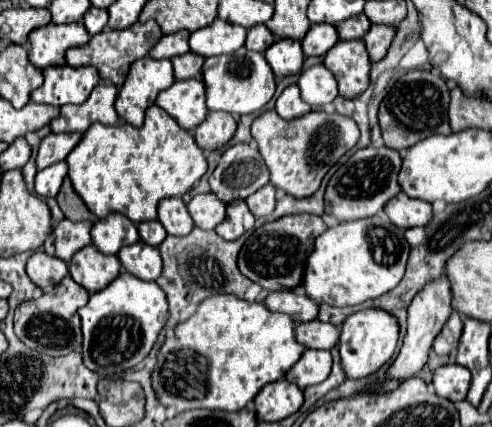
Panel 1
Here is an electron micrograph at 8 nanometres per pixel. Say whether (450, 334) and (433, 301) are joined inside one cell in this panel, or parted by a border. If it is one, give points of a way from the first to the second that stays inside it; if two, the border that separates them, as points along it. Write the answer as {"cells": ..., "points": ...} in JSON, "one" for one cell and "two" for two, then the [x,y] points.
{"cells":"two","points":[[432,354],[431,347],[433,341],[448,321],[448,318],[453,314],[453,311]]}

